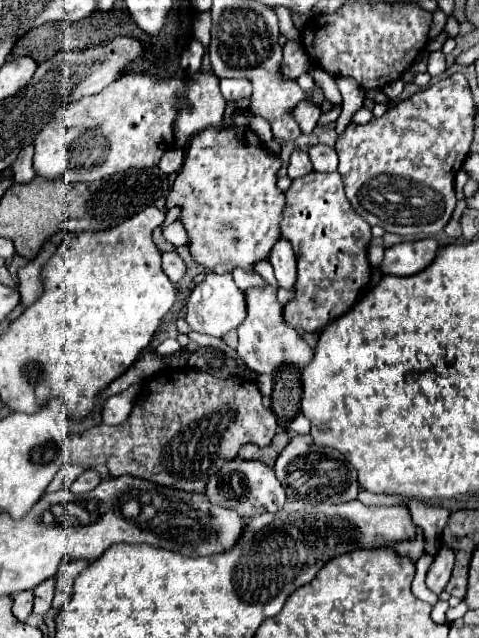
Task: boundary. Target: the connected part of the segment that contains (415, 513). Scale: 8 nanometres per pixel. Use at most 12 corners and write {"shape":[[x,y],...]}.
{"shape":[[410,499],[414,523],[424,531],[424,553],[436,555],[442,527],[454,513]]}

